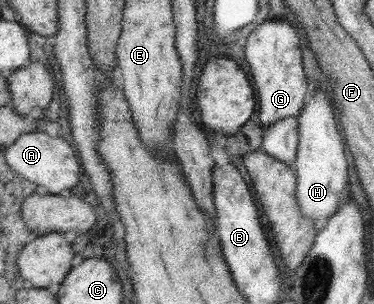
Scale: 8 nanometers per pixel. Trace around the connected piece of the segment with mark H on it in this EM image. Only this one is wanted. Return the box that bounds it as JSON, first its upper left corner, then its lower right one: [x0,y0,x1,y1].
[290,89,349,231]

